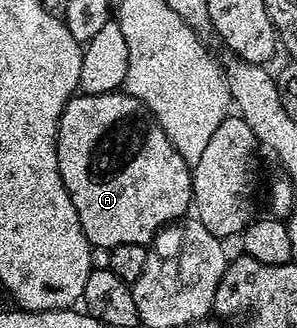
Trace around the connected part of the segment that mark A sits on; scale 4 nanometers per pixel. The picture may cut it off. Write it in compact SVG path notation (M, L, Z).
M108 92L101 95L76 93L74 98L67 101L67 107L61 112L61 120L59 121L55 139L57 140L57 164L61 172L61 180L69 192L69 200L73 200L73 208L77 208L81 228L91 242L92 247L99 249L100 246L103 252L107 252L110 251L111 247L120 246L121 244L147 246L164 226L182 219L186 215L183 213L192 209L192 167L183 159L181 152L177 152L177 148L171 143L169 136L165 136L165 132L159 127L159 121L147 111L146 106L143 106L131 94L126 92Z

